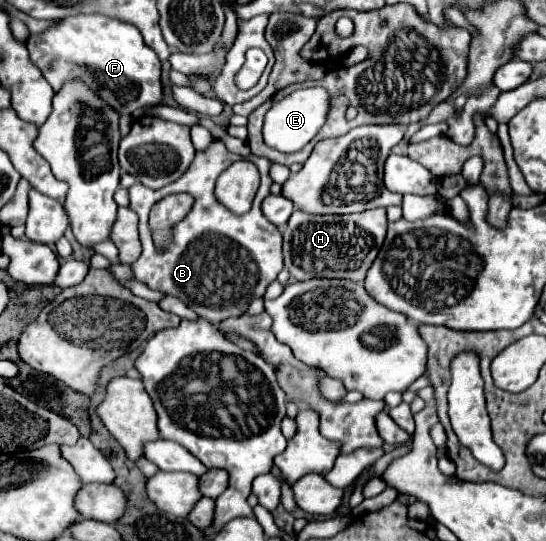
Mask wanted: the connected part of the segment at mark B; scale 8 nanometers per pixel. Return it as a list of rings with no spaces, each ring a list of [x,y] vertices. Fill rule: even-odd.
[[[213,139],[205,151],[197,151],[191,167],[175,183],[155,191],[141,183],[135,183],[129,189],[131,195],[129,207],[139,215],[139,239],[143,245],[141,257],[131,265],[135,277],[147,283],[155,291],[179,297],[189,309],[193,309],[199,317],[209,319],[213,325],[221,323],[221,319],[225,317],[245,313],[249,303],[255,297],[263,297],[267,285],[283,269],[283,253],[281,253],[283,235],[261,213],[261,201],[269,195],[269,187],[273,183],[269,177],[269,167],[271,161],[267,157],[257,157],[257,155],[241,157],[227,151],[223,141]],[[239,159],[253,161],[261,173],[261,185],[257,189],[253,209],[245,215],[231,213],[227,207],[223,207],[217,201],[213,193],[215,179],[219,177],[219,173],[225,171],[229,163]],[[169,193],[191,193],[195,197],[195,203],[189,215],[179,225],[175,225],[173,243],[167,247],[167,251],[159,253],[151,243],[147,217],[151,201],[157,201],[155,197],[165,197]]]

